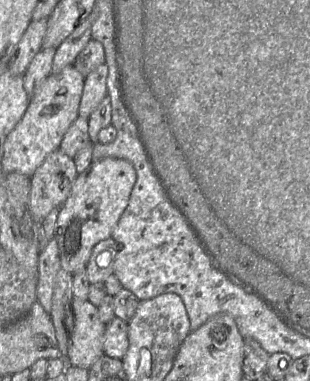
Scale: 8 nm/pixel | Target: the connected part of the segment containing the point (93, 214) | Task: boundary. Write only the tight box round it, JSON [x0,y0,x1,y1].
[55,158,136,275]

